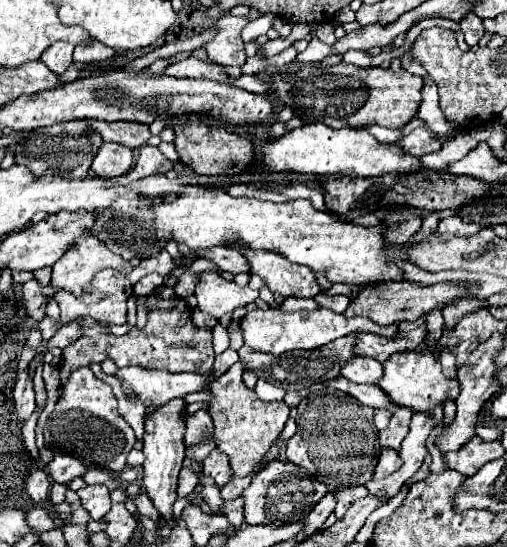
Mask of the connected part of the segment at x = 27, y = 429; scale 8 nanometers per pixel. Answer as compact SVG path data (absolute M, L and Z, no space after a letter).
M34 411L33 415L31 415L31 417L25 421L25 425L23 425L23 441L25 441L29 453L31 453L35 459L39 459L39 449L37 449L37 445L35 445L35 425L37 425L38 417L39 413Z

